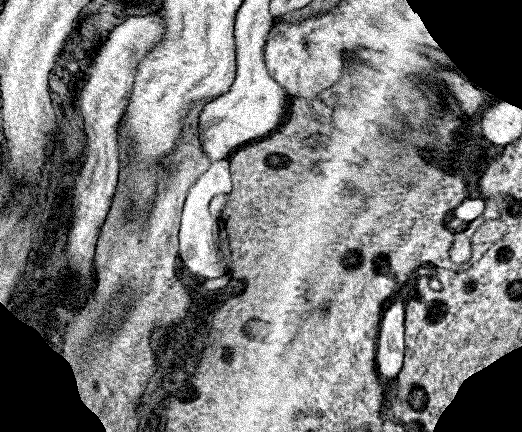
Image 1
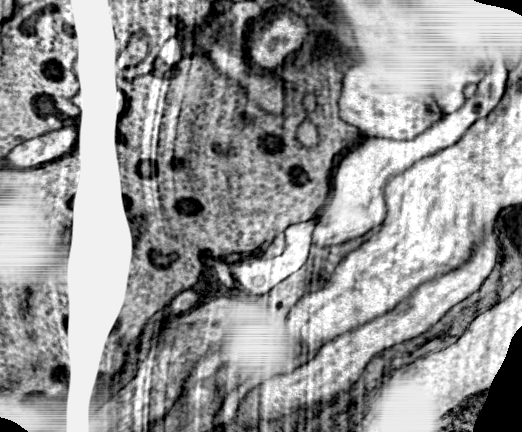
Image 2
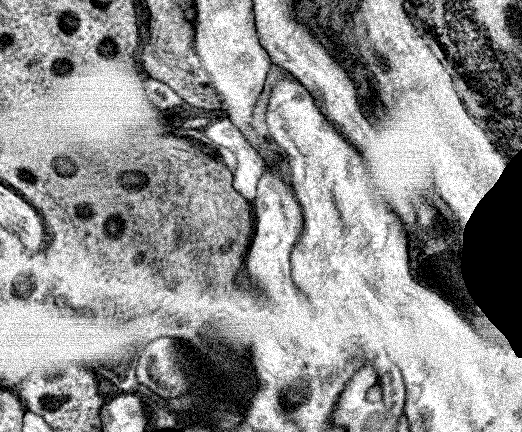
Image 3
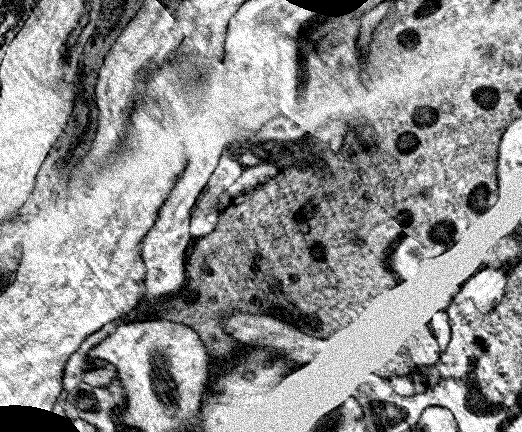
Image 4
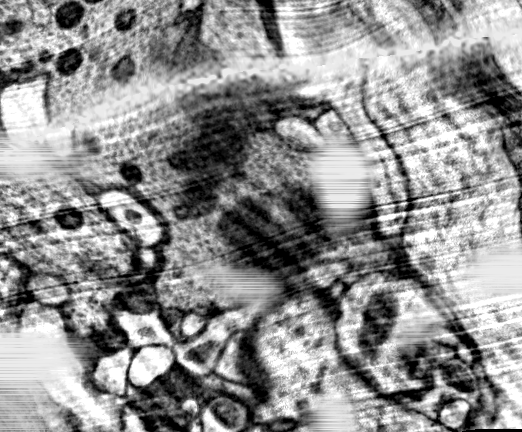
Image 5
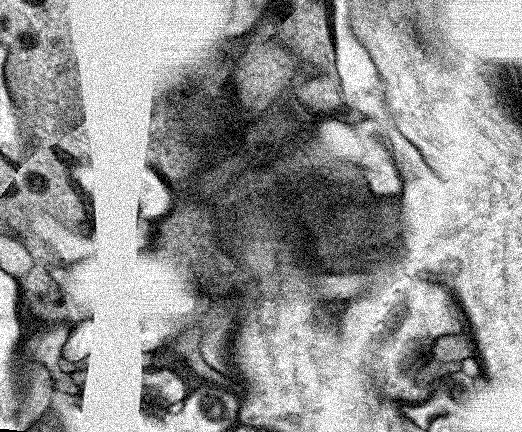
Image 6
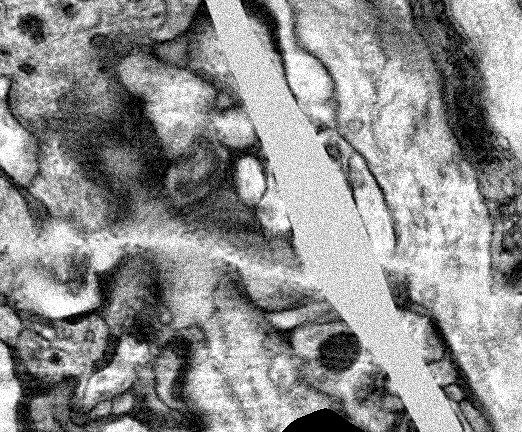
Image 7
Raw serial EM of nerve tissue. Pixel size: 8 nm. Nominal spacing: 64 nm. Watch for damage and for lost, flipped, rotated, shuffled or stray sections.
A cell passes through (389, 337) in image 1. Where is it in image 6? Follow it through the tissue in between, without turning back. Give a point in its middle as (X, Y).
(153, 198)

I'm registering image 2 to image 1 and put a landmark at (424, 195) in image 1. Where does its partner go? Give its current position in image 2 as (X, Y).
(198, 87)

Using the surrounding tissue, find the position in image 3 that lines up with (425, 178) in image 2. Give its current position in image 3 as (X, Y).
(331, 289)

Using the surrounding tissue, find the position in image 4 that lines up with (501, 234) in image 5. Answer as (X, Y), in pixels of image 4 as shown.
(32, 282)

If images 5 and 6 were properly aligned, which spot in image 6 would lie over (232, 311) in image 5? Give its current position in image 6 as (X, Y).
(223, 300)

